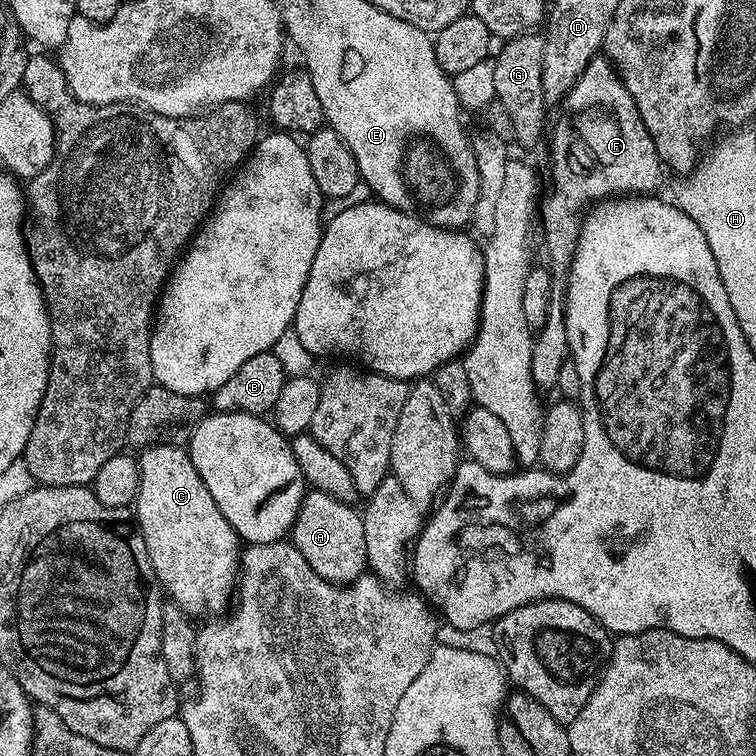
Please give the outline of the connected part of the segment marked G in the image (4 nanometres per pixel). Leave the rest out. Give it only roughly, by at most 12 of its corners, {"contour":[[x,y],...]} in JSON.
{"contour":[[544,37],[505,39],[495,53],[494,90],[515,143],[545,131]]}

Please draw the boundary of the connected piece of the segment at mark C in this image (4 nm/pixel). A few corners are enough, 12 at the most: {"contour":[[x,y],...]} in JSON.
{"contour":[[183,447],[138,456],[134,519],[156,582],[219,613],[241,538]]}

